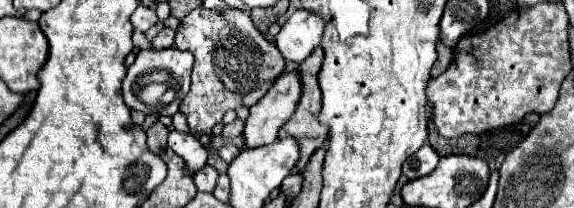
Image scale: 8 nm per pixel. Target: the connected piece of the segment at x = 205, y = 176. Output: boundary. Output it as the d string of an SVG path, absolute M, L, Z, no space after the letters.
M206 164L206 166L194 176L194 184L196 184L198 192L212 192L214 186L216 186L216 178L218 178L216 168L212 168L212 166Z

